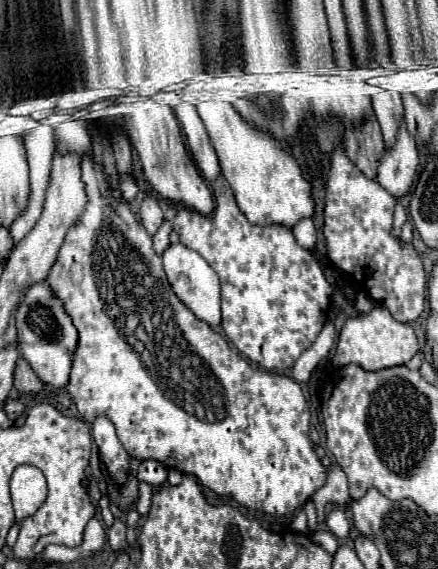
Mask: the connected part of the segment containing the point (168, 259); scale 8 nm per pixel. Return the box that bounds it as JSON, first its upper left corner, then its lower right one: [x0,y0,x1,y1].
[163,243,221,327]

